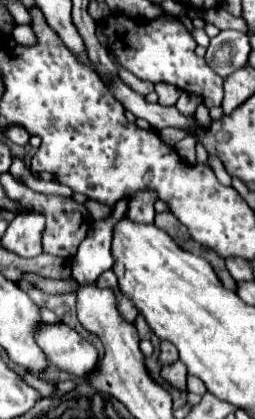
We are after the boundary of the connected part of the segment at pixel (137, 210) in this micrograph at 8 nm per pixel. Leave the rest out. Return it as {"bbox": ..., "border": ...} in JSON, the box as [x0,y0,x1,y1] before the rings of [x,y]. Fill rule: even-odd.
{"bbox":[127,193,156,223],"border":[[[136,193],[128,202],[127,217],[134,223],[154,223],[156,193]]]}

